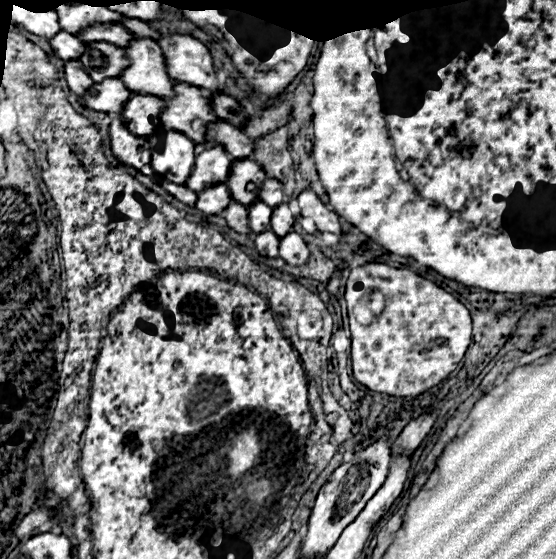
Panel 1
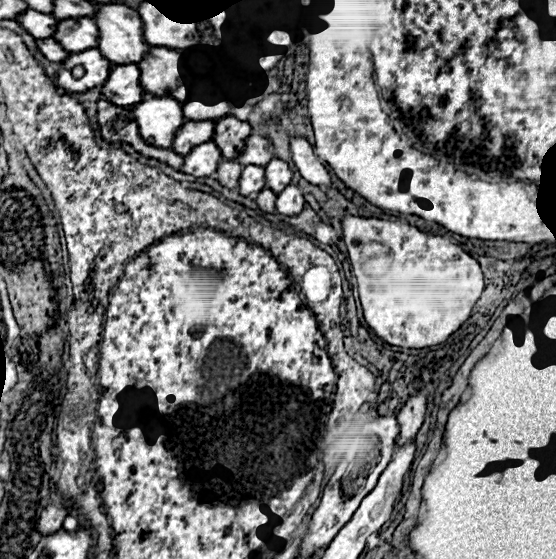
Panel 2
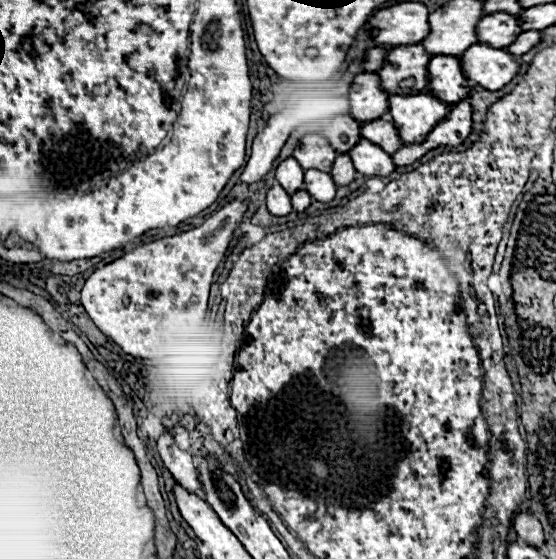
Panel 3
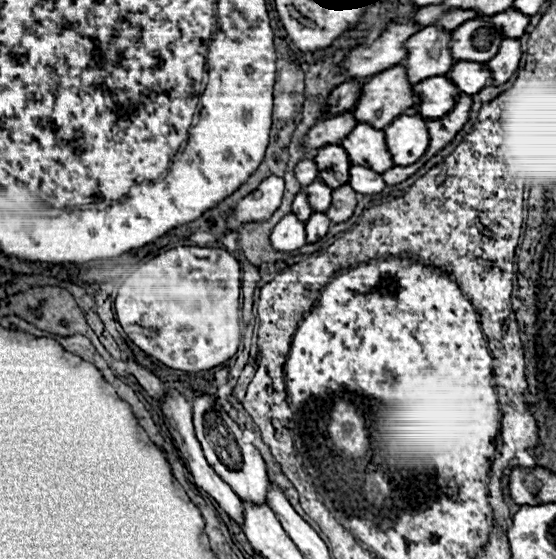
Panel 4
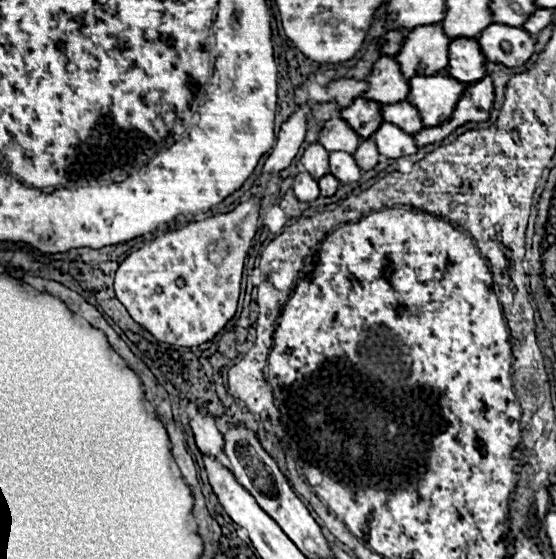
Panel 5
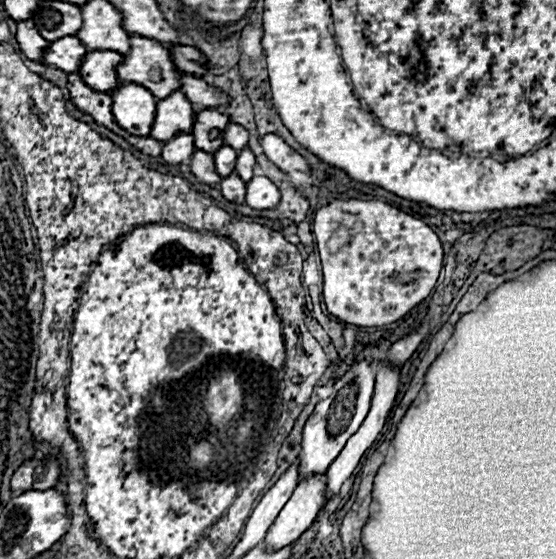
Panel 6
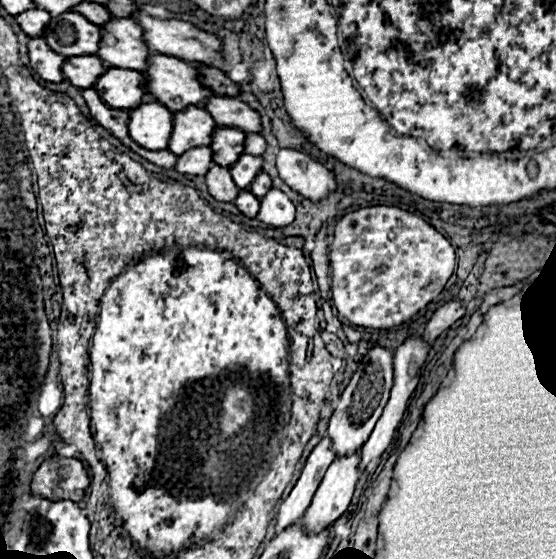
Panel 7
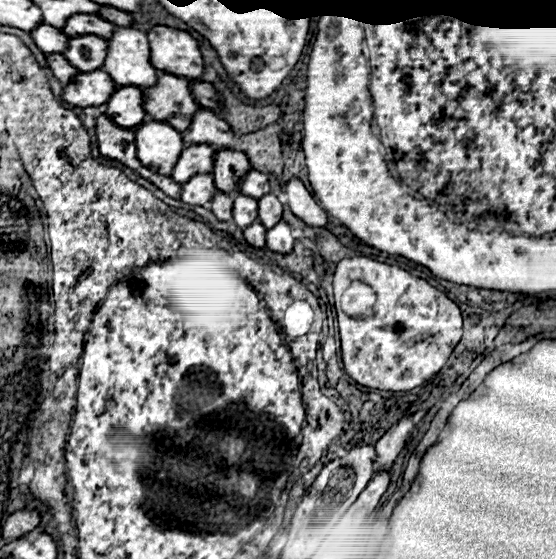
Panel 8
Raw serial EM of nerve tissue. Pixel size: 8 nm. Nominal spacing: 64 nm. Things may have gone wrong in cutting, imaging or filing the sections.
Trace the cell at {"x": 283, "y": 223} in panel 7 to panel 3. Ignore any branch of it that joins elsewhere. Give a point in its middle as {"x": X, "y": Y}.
{"x": 278, "y": 203}

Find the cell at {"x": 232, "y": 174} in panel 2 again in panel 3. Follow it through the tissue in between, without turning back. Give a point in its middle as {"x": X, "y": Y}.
{"x": 342, "y": 172}

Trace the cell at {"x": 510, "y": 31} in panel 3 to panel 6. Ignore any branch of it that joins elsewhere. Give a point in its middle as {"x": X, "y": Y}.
{"x": 55, "y": 19}

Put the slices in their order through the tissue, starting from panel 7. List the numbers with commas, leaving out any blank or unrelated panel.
7, 4, 6, 1, 8, 2, 5, 3

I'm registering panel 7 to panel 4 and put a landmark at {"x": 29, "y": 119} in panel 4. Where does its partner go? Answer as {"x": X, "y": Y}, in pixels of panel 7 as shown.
{"x": 519, "y": 61}

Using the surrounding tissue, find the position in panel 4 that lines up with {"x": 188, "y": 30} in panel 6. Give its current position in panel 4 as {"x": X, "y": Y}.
{"x": 350, "y": 61}

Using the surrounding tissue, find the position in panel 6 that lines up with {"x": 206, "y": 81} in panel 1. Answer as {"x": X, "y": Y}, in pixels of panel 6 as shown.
{"x": 158, "y": 29}

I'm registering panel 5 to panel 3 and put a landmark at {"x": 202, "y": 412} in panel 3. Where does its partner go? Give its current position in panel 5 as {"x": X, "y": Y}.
{"x": 237, "y": 398}

